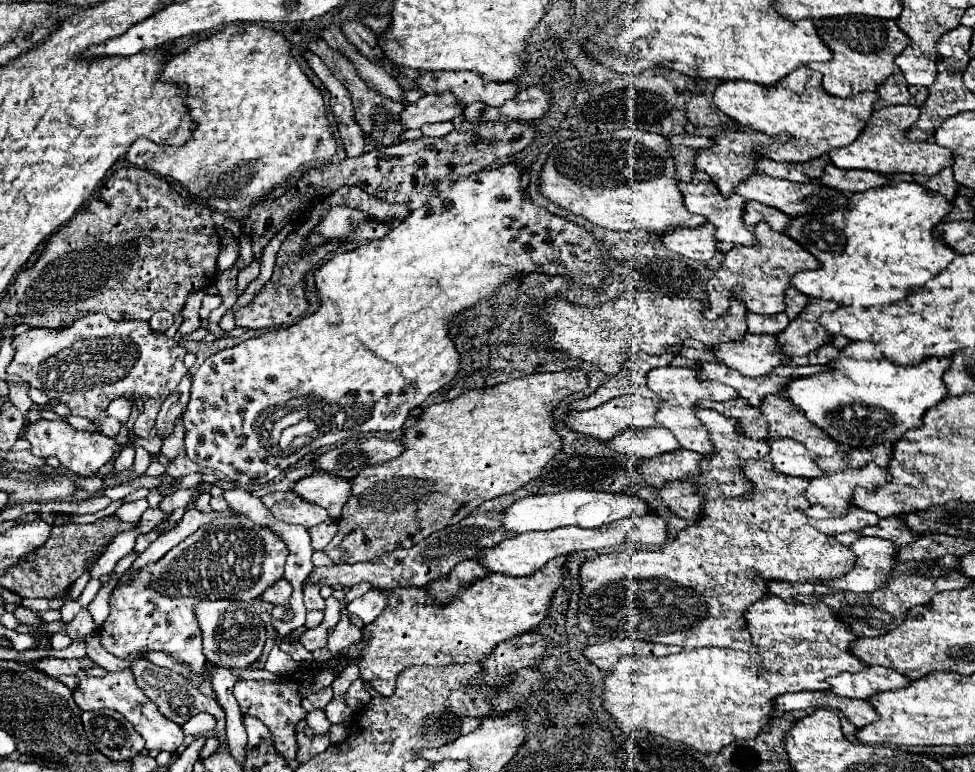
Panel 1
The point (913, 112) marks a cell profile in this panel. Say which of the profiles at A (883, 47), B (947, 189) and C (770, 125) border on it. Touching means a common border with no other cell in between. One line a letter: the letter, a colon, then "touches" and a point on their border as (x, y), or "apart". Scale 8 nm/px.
A: apart
B: touches (932, 175)
C: touches (855, 138)

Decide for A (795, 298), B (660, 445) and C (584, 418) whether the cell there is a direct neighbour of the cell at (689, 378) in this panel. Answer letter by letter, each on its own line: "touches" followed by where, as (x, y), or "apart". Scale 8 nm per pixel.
A: apart
B: touches (674, 435)
C: touches (655, 416)

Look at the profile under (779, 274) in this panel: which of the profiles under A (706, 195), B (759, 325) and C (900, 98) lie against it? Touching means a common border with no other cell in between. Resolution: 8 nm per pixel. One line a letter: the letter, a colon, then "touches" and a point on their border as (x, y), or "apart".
A: touches (750, 245)
B: touches (765, 314)
C: apart

